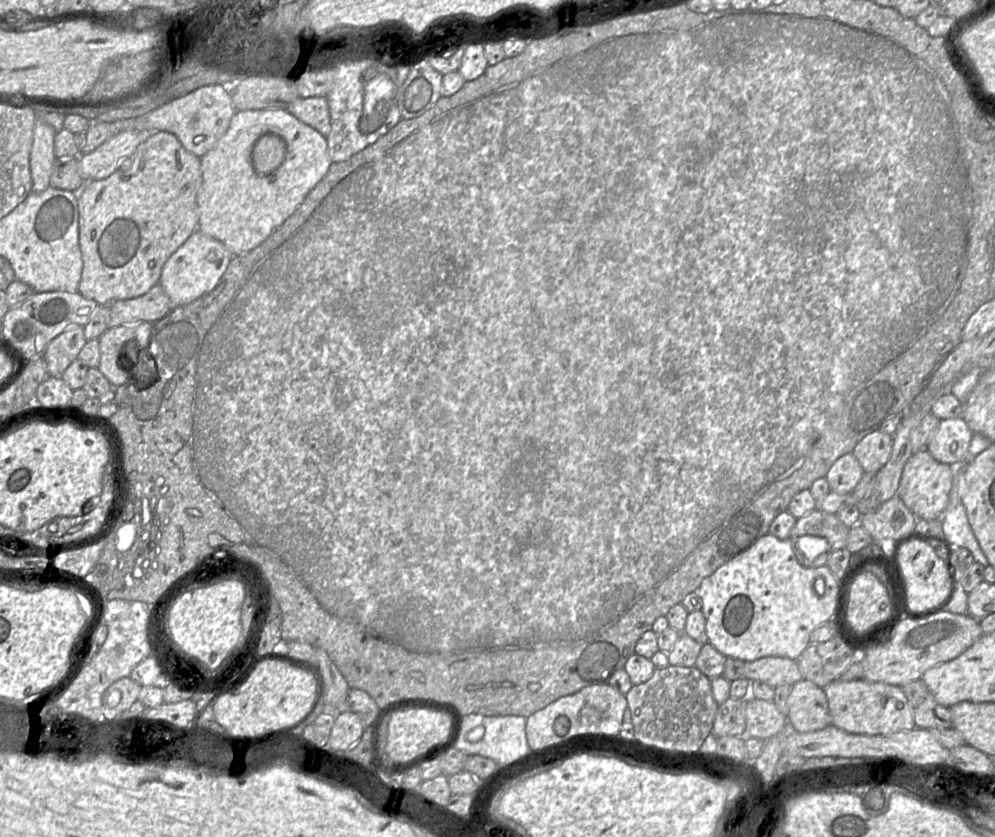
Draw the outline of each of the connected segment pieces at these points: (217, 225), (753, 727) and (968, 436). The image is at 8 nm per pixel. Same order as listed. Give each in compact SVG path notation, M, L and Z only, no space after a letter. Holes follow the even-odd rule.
M286 109L236 111L226 133L201 157L197 230L222 242L233 256L247 253L293 214L330 165L326 138ZM269 133L279 135L285 141L286 156L273 173L261 176L253 167L252 150L256 141Z
M749 696L746 698L746 736L768 740L788 729L787 718L780 713L773 701Z
M962 417L942 419L926 450L935 460L954 467L965 459L973 435Z

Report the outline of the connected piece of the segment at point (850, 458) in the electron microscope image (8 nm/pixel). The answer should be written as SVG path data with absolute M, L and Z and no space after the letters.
M852 453L838 458L826 475L831 491L851 493L861 480L864 470Z

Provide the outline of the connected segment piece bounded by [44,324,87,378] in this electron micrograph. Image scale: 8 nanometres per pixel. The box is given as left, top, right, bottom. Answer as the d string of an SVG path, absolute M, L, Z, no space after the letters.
M71 324L56 336L44 352L48 375L62 378L62 374L78 358L86 342L84 327L77 324Z

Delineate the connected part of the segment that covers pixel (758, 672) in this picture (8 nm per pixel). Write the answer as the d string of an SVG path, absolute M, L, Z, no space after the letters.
M766 656L745 662L743 678L761 681L772 688L793 686L803 679L797 660L778 656Z

